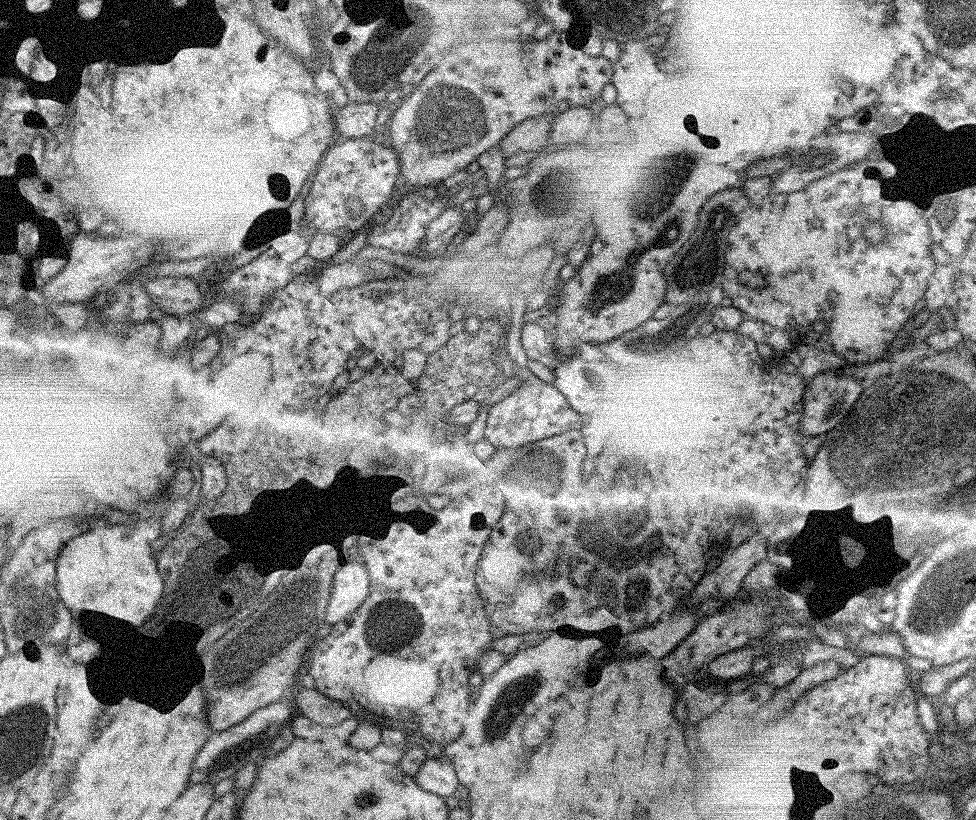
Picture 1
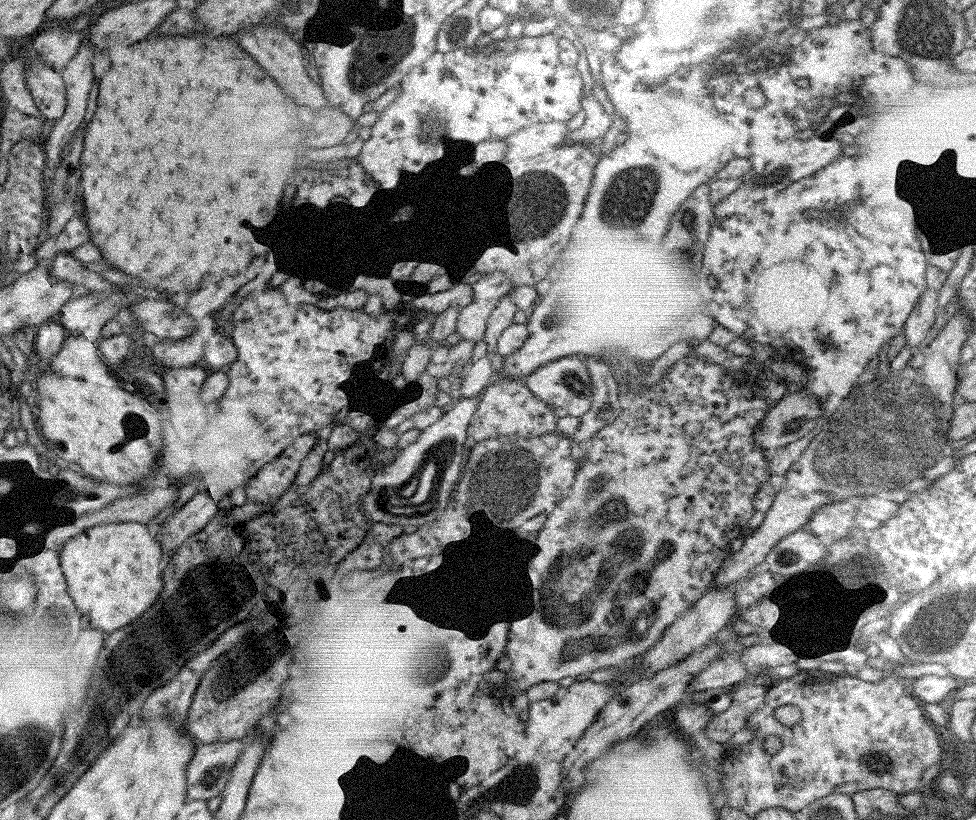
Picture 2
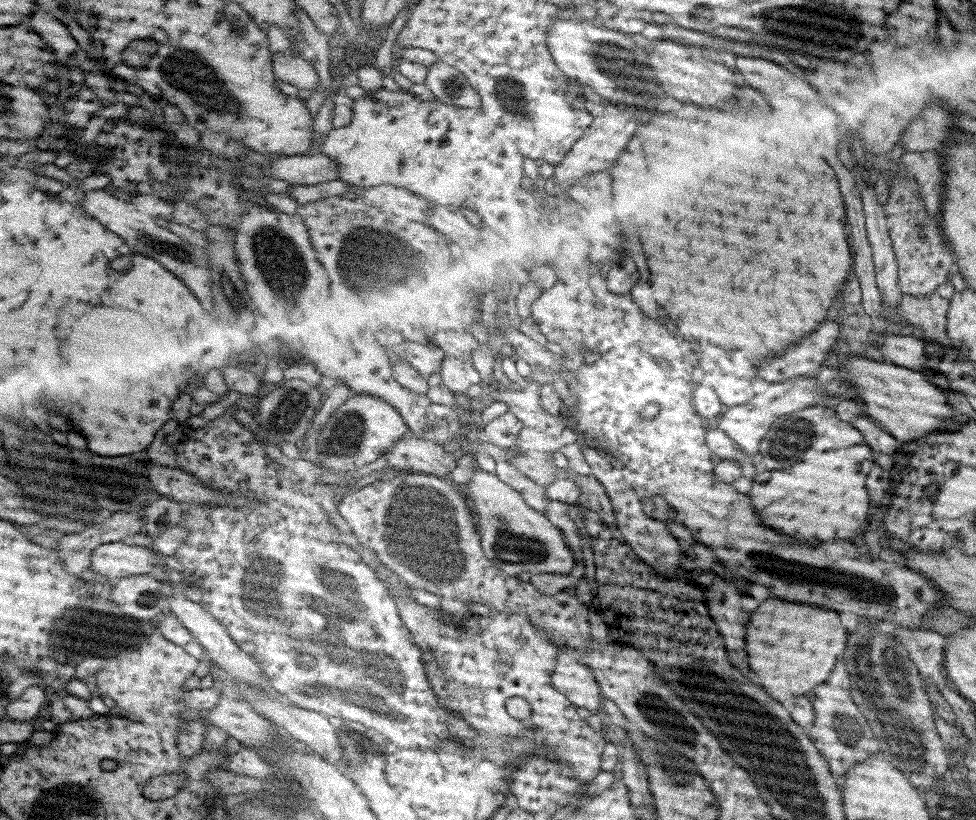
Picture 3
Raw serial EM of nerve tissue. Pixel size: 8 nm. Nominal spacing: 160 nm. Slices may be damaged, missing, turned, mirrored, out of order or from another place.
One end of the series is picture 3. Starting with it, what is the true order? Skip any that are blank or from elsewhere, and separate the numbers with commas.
3, 2, 1

